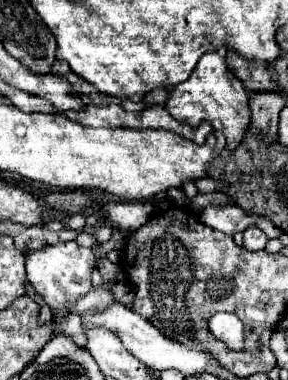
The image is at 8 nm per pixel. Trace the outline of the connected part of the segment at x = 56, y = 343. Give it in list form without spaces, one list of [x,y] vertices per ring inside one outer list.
[[[58,334],[56,338],[52,338],[52,340],[40,350],[36,362],[38,362],[38,364],[44,364],[44,362],[48,362],[48,360],[52,360],[52,358],[58,358],[58,356],[66,356],[66,358],[72,358],[72,360],[76,360],[76,362],[82,362],[82,350],[84,350],[84,348],[78,348],[68,336]]]

